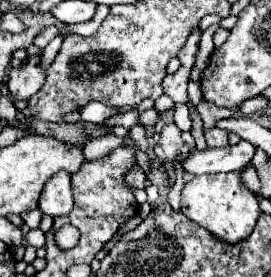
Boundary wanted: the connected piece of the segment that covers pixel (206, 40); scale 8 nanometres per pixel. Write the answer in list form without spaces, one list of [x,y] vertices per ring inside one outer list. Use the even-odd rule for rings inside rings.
[[[218,24],[211,25],[208,29],[206,29],[201,35],[200,41],[200,49],[196,54],[196,61],[191,71],[190,78],[193,81],[200,82],[203,74],[203,70],[206,68],[210,61],[211,54],[215,49],[213,43],[213,36],[217,29],[219,28]]]

